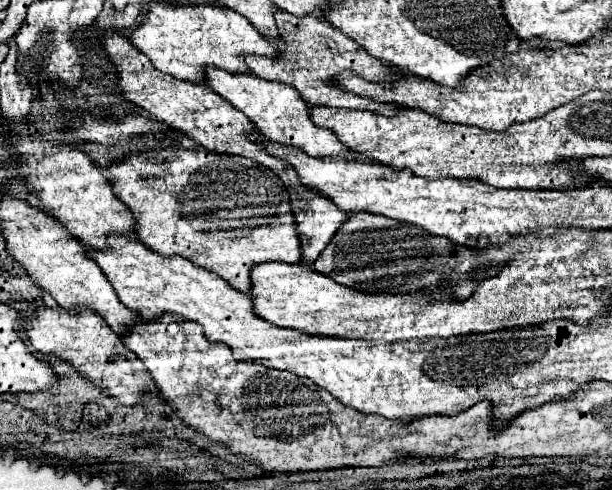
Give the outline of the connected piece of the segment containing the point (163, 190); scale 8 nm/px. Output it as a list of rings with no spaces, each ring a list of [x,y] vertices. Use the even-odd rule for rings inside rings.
[[[169,147],[147,159],[131,155],[117,161],[117,165],[111,167],[109,181],[113,181],[117,197],[133,209],[137,237],[143,245],[163,255],[181,255],[221,275],[237,291],[247,293],[251,289],[251,269],[257,263],[305,263],[283,181],[267,167],[251,163],[251,159],[221,155],[207,149]],[[245,199],[265,201],[265,229],[253,225],[253,219],[249,219],[253,213],[261,213],[261,203],[245,203]],[[229,205],[233,205],[233,209],[229,209]],[[205,221],[235,221],[233,233],[209,233]],[[229,237],[233,237],[233,241],[229,241]]]

